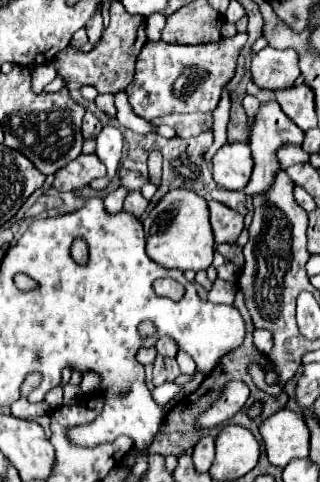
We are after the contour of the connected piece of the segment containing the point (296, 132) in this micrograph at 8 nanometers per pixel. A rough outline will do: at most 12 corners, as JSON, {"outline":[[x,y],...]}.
{"outline":[[276,100],[260,104],[250,150],[254,172],[244,192],[266,194],[282,170],[276,152],[304,132]]}

